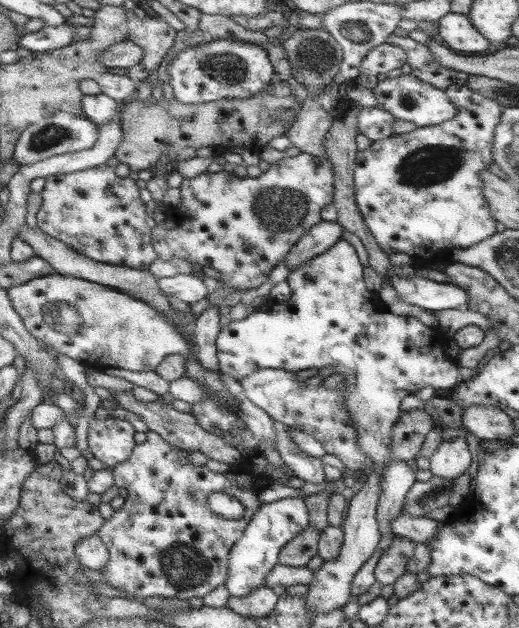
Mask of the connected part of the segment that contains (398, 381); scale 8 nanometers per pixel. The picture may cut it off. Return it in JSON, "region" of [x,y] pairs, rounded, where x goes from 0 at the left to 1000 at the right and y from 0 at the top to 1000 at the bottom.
{"region":[[[651,382],[624,404],[559,432],[551,447],[563,462],[555,479],[524,484],[524,490],[513,497],[491,495],[476,506],[445,511],[439,519],[428,521],[416,543],[422,589],[459,608],[468,599],[507,586],[539,586],[570,594],[574,589],[640,583],[647,596],[663,596],[663,607],[651,619],[667,627],[661,631],[667,634],[665,648],[684,682],[686,702],[694,718],[713,729],[713,744],[734,748],[736,783],[730,787],[726,828],[734,849],[744,852],[753,847],[753,828],[778,815],[786,782],[803,766],[798,748],[782,734],[761,731],[751,718],[757,685],[775,658],[775,634],[821,615],[869,621],[873,613],[888,608],[888,583],[879,572],[871,573],[871,562],[857,564],[859,548],[873,548],[873,540],[859,538],[848,521],[817,516],[802,505],[759,503],[740,497],[732,484],[724,484],[724,475],[705,462],[697,420],[686,398],[667,382]]]}

